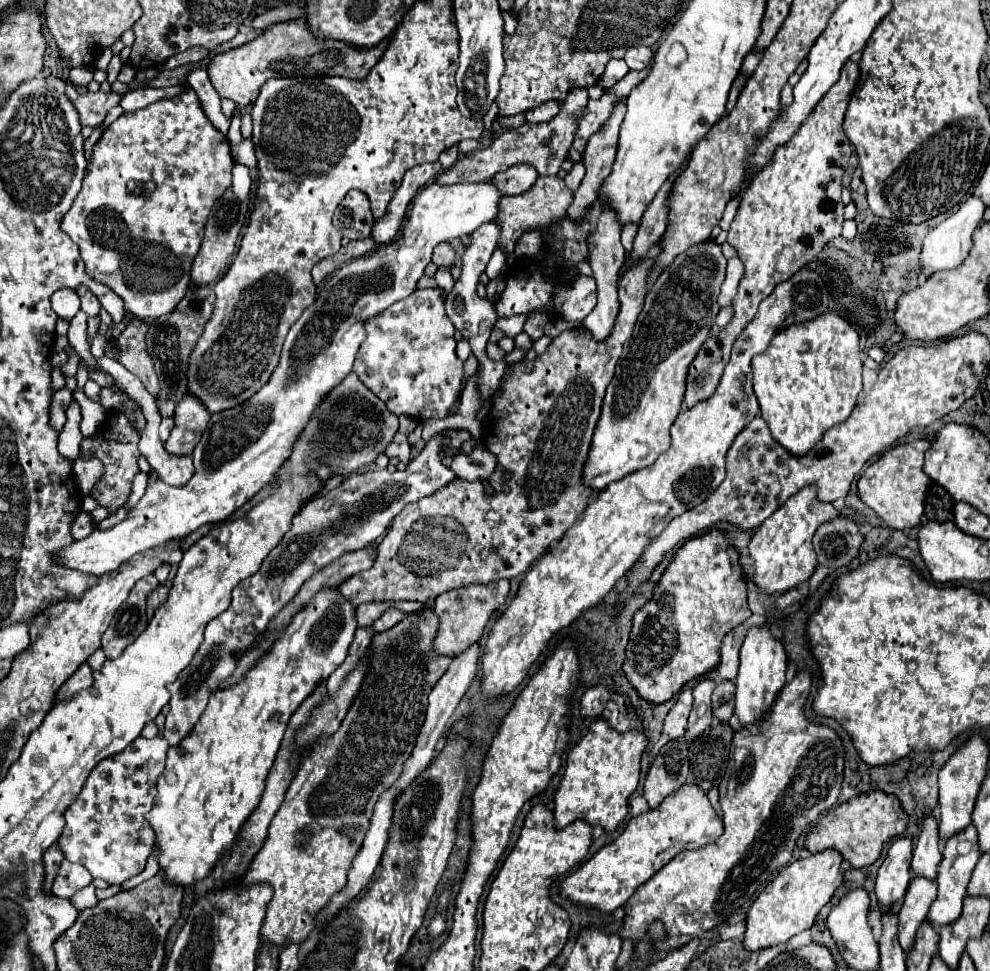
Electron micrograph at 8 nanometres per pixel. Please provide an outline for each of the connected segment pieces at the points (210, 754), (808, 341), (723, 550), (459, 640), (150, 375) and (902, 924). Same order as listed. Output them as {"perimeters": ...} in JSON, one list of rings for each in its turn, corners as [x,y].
{"perimeters":[[[[338,589],[318,593],[318,597],[314,597],[314,601],[292,619],[266,657],[262,657],[258,665],[246,673],[244,681],[216,691],[192,733],[178,747],[168,751],[166,769],[158,777],[154,807],[148,813],[148,821],[156,833],[154,849],[158,851],[158,865],[160,871],[164,871],[168,885],[190,887],[202,881],[212,873],[216,861],[236,847],[244,821],[248,821],[250,813],[262,799],[262,789],[266,789],[266,777],[274,765],[288,719],[314,691],[314,687],[322,679],[328,679],[330,673],[346,659],[348,647],[358,629],[354,611],[356,609],[338,593]]],[[[832,313],[782,329],[768,351],[752,359],[752,367],[760,415],[770,425],[774,441],[794,457],[806,455],[824,431],[846,421],[862,391],[858,333],[848,321]]],[[[710,529],[698,537],[686,541],[668,563],[664,575],[654,587],[652,599],[634,613],[632,633],[626,647],[626,661],[622,665],[628,681],[636,687],[640,697],[650,703],[664,703],[672,699],[684,683],[702,677],[712,671],[720,661],[720,641],[722,637],[744,623],[752,615],[748,607],[746,575],[740,565],[740,553],[726,539],[724,531]]],[[[492,581],[486,585],[468,585],[462,589],[452,589],[436,599],[436,613],[440,617],[440,631],[434,639],[434,651],[436,655],[458,655],[466,651],[474,641],[478,641],[484,633],[484,627],[492,613],[504,605],[506,597],[510,593],[510,581]]],[[[134,319],[118,337],[118,345],[122,349],[120,355],[120,363],[130,369],[134,375],[140,377],[140,381],[146,385],[146,389],[156,395],[158,393],[158,377],[154,373],[154,363],[146,353],[146,343],[144,343],[144,335],[146,335],[146,323],[142,319]]],[[[914,877],[906,891],[902,909],[898,911],[898,941],[908,955],[916,941],[918,927],[926,921],[926,913],[936,897],[936,881]]]]}

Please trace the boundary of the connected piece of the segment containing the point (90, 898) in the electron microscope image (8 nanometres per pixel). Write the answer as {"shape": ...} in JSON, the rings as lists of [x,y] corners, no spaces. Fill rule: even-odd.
{"shape":[[[88,885],[86,893],[80,891],[72,897],[72,903],[76,909],[88,909],[88,907],[94,907],[98,903],[98,897],[96,897],[96,891],[94,891],[94,885]]]}

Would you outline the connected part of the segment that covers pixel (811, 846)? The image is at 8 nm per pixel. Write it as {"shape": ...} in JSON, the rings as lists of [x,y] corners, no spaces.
{"shape":[[[868,791],[862,793],[834,809],[830,809],[806,835],[806,849],[818,853],[822,849],[838,849],[842,857],[856,869],[872,865],[888,839],[898,837],[908,827],[908,813],[902,809],[900,801],[884,791]]]}

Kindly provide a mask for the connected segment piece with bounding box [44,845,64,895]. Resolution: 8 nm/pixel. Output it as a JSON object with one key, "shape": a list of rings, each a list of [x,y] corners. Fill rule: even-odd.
{"shape":[[[52,845],[46,853],[44,853],[44,891],[48,895],[52,895],[50,885],[54,883],[54,873],[58,873],[58,865],[64,861],[60,849],[56,845]]]}

